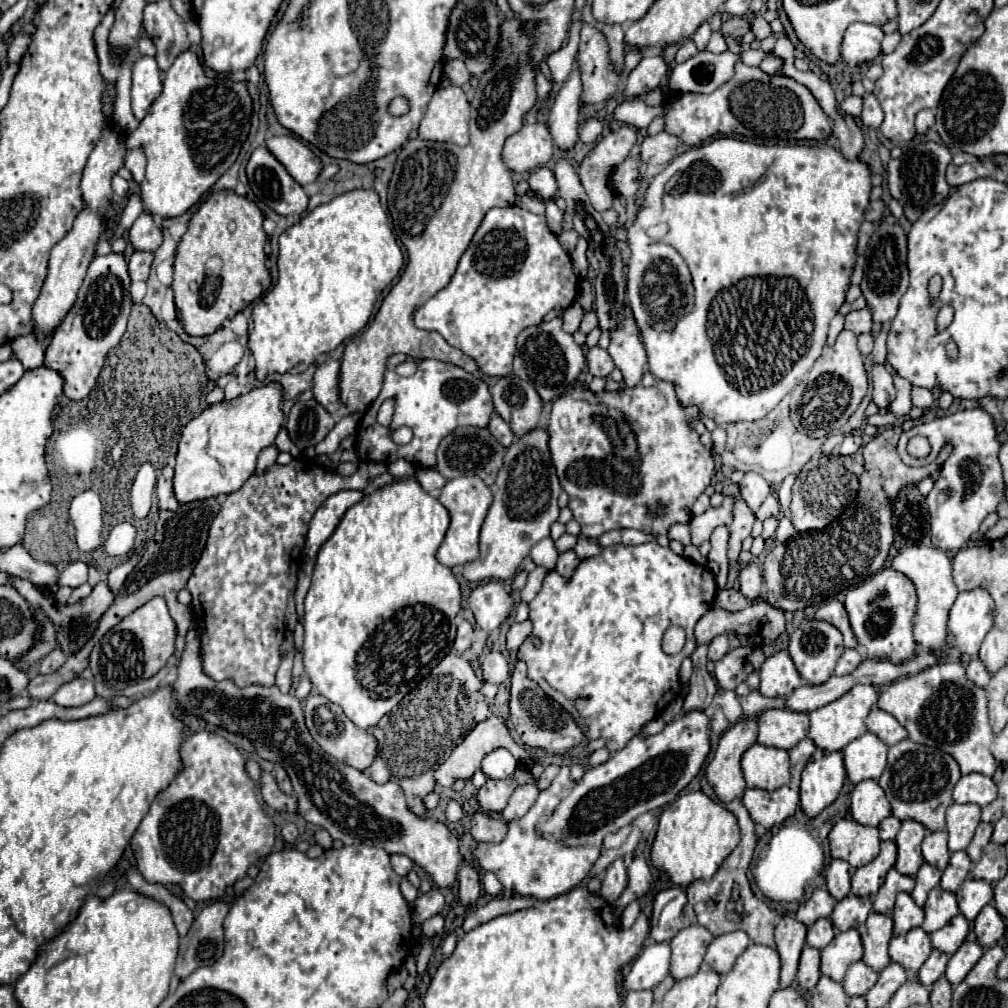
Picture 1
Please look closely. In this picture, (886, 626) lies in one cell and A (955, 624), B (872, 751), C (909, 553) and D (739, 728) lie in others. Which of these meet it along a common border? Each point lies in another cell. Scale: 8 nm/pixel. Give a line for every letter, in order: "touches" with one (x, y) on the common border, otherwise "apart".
A: apart
B: apart
C: touches (915, 604)
D: apart

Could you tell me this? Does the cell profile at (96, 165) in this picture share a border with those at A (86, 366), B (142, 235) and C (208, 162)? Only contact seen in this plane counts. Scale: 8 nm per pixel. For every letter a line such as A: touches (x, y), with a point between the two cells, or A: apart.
A: touches (76, 295)
B: apart
C: touches (125, 142)

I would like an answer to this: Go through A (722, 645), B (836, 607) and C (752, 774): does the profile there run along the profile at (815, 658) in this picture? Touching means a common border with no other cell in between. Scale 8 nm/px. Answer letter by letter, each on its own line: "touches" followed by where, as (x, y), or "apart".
A: apart
B: touches (834, 626)
C: apart

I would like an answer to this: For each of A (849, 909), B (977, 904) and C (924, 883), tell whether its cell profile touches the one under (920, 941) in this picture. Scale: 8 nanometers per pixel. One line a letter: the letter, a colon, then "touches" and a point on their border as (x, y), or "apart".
A: apart
B: apart
C: apart

